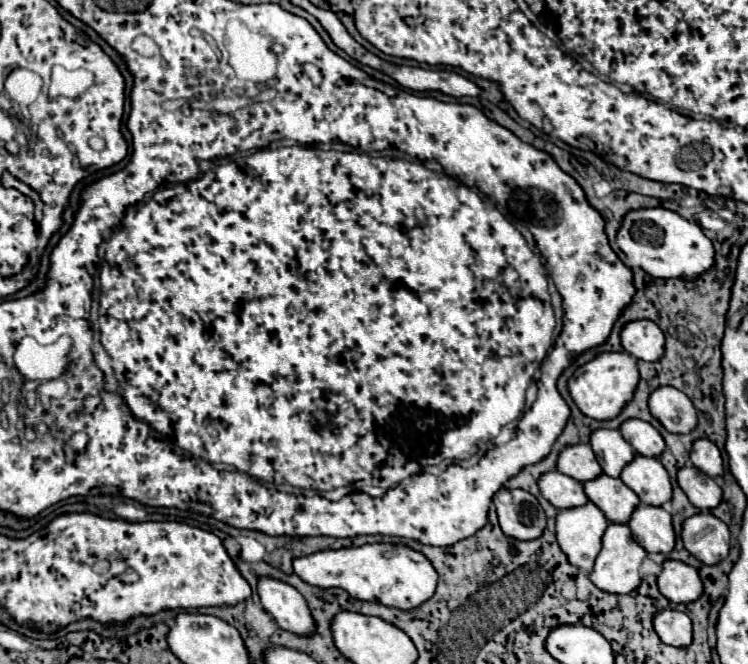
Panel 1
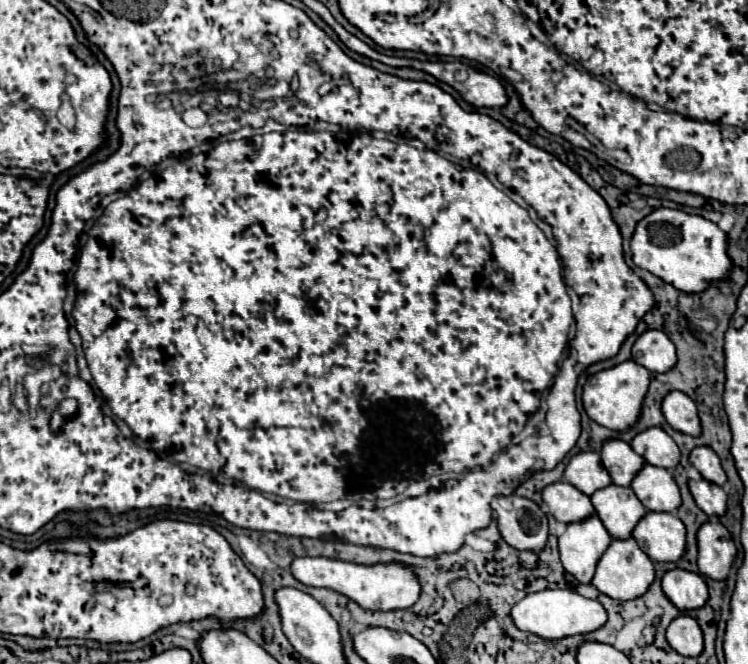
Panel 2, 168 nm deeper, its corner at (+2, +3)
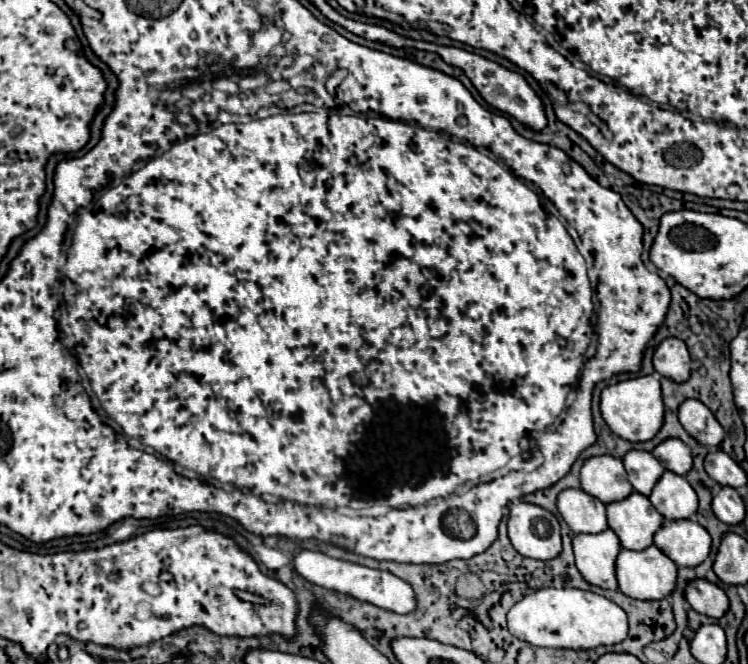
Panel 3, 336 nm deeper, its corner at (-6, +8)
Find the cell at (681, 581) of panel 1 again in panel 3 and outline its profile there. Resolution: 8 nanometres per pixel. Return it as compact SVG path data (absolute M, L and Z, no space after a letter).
M695 580L687 586L687 602L691 604L691 608L699 614L711 616L711 618L721 618L727 610L729 610L729 598L727 594L707 582L707 580Z

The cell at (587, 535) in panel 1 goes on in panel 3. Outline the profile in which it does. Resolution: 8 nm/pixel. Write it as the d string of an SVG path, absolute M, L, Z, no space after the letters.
M613 530L599 534L577 534L573 538L573 550L575 566L589 584L603 590L617 590L615 560L621 544Z

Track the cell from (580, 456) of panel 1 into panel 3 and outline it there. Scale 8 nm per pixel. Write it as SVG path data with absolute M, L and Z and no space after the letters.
M613 456L589 458L581 468L581 488L603 504L625 500L633 492L623 462Z

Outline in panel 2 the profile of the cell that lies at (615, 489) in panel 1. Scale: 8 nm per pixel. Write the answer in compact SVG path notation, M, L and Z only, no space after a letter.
M615 483L595 491L591 501L605 529L611 533L611 537L619 539L631 537L633 527L647 513L631 487L619 487Z

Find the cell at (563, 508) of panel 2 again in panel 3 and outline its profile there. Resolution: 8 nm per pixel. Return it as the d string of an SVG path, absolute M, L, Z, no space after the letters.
M563 490L559 494L557 508L575 534L599 534L609 528L605 504L583 490Z

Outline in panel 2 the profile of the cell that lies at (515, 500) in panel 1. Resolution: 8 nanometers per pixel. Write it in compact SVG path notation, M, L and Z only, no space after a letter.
M495 497L491 507L497 511L501 537L515 549L539 553L547 543L547 515L525 497Z

